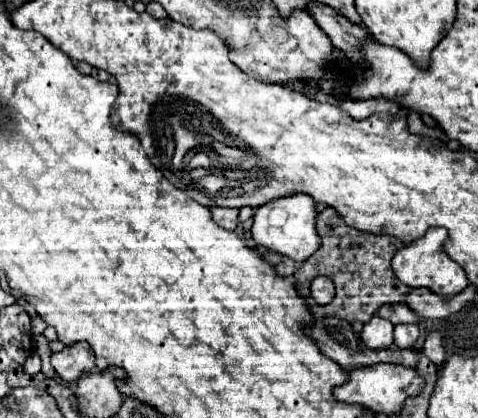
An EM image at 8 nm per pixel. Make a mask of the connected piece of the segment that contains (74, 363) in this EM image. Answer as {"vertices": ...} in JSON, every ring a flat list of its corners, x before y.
{"vertices":[[77,343,51,355,51,365,63,381,75,383,83,373,95,371,95,353,87,343]]}

